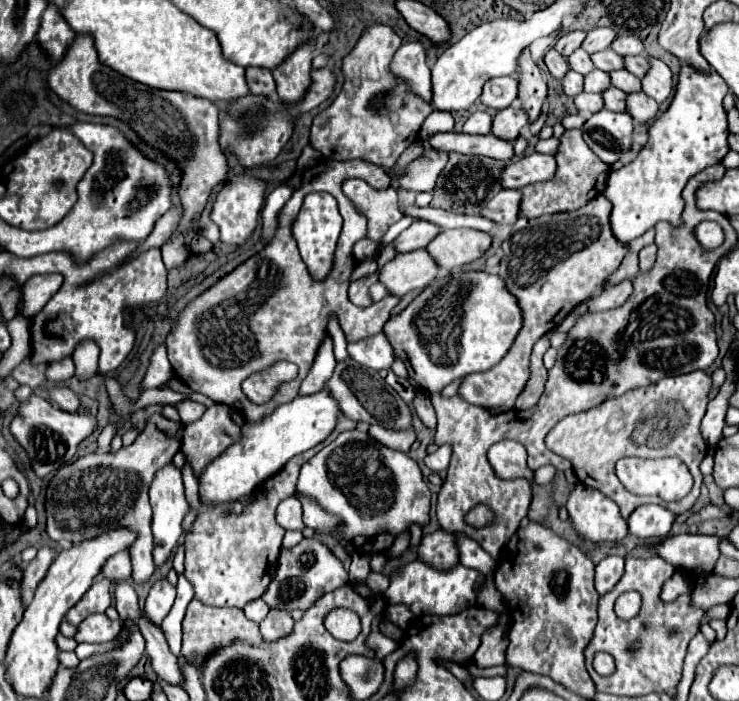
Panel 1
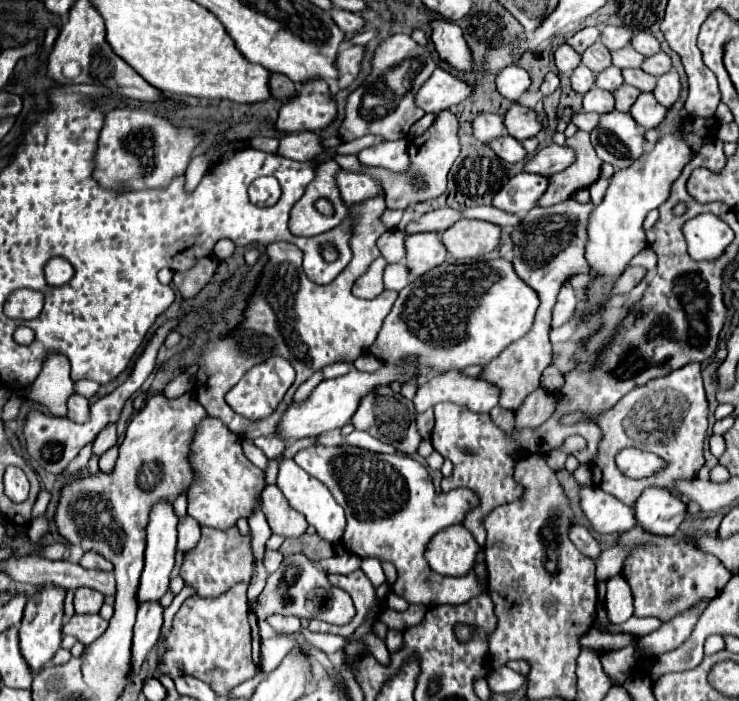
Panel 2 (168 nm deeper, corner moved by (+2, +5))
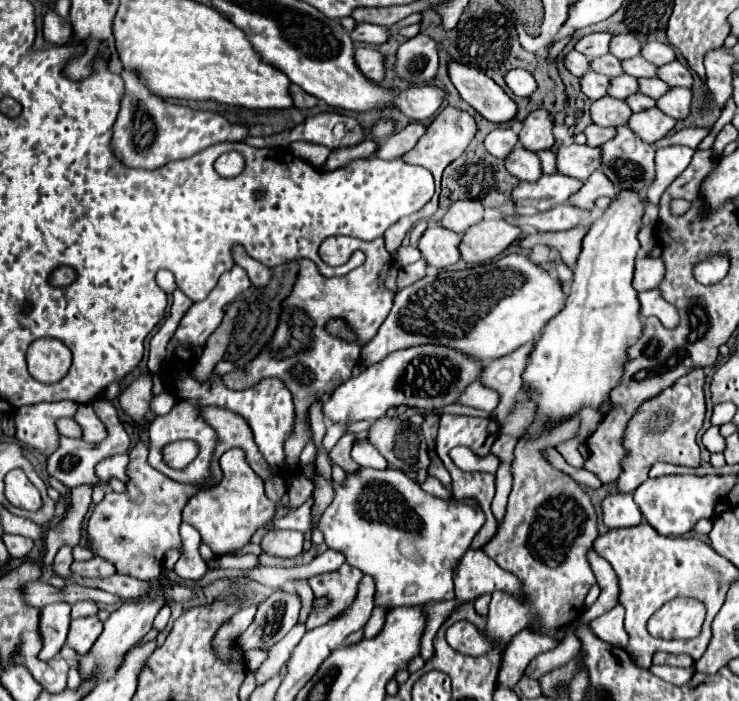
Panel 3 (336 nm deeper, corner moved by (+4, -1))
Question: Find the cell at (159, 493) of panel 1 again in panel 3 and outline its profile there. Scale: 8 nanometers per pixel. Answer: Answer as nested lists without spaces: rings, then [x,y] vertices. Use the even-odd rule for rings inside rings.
[[[143,596],[141,602],[121,604],[115,612],[111,612],[109,620],[105,622],[103,634],[97,638],[97,642],[93,644],[93,648],[77,660],[77,670],[81,674],[81,680],[95,680],[95,682],[111,680],[113,674],[121,668],[127,652],[151,630],[153,618],[161,610],[161,606],[163,606],[161,598],[155,598],[155,600],[149,598],[149,600],[145,600],[145,596]]]

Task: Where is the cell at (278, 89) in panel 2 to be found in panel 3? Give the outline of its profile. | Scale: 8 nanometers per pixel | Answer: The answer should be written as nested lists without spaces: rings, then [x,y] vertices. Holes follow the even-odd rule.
[[[295,84],[291,86],[291,96],[293,96],[297,108],[313,108],[313,106],[319,104],[317,98],[313,98],[311,94],[307,94],[303,88],[299,88],[299,86],[295,86]]]

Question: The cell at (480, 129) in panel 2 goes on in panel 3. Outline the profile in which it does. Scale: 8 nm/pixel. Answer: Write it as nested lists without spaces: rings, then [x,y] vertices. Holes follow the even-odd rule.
[[[497,128],[489,132],[489,136],[485,138],[485,148],[489,150],[489,154],[503,158],[503,160],[511,154],[511,150],[517,144],[519,144],[519,136],[511,128]]]

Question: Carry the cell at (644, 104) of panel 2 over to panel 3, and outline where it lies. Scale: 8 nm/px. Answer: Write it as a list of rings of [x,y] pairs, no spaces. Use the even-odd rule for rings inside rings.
[[[649,108],[645,112],[633,114],[629,120],[629,128],[645,142],[653,144],[661,138],[665,138],[673,128],[675,128],[675,120],[665,116],[659,108]]]

